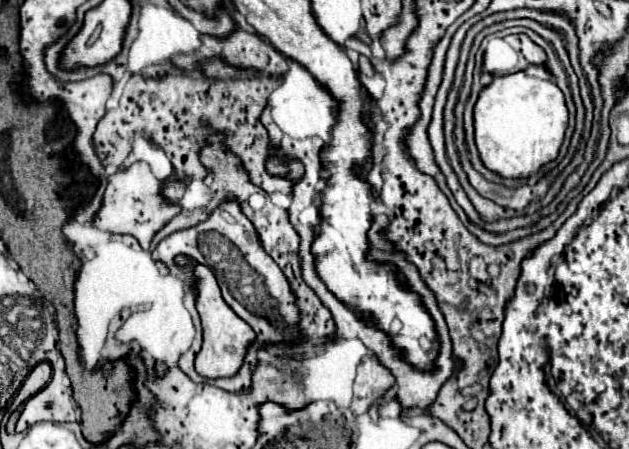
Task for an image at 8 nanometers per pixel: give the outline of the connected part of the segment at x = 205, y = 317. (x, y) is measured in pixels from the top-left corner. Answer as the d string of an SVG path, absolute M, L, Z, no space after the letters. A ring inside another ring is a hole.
M178 255L174 259L176 265L180 267L192 267L194 277L198 277L198 301L196 301L196 309L200 313L202 319L202 329L204 329L204 343L202 343L202 351L196 357L196 371L206 377L206 379L218 379L218 377L234 377L234 373L238 373L238 369L242 367L242 361L246 357L246 349L254 343L256 333L252 331L252 327L242 321L232 309L230 305L222 299L220 295L220 287L216 283L214 273L202 265L196 263L194 259L186 257L186 255Z

